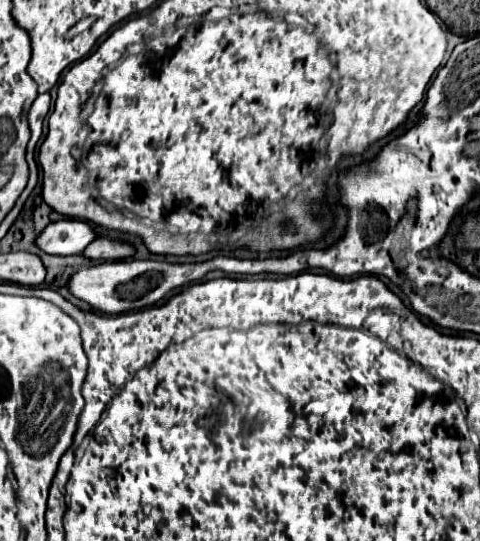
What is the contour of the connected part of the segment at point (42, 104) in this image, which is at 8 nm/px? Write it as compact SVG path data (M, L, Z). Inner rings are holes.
M38 94L38 98L34 100L32 108L28 110L28 124L30 124L30 132L32 132L32 138L28 142L28 152L34 152L32 146L36 148L36 142L40 140L42 136L42 124L44 124L44 118L50 110L50 94Z

